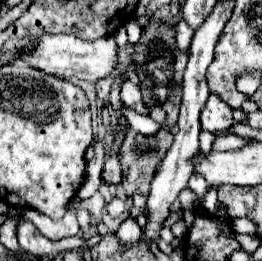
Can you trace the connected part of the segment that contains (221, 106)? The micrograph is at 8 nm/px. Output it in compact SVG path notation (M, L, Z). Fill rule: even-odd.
M209 94L205 108L201 110L201 128L207 132L227 130L234 125L233 108L221 100L219 94Z

